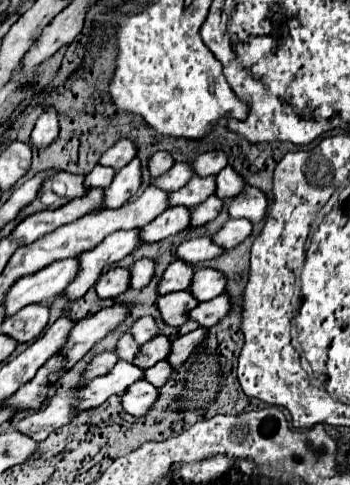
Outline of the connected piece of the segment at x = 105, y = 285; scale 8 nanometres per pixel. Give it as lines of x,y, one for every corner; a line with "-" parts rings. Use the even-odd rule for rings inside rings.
113,267
107,273
103,273
97,281
97,295
107,299
107,297
117,297
125,293
131,287
131,269
125,267

